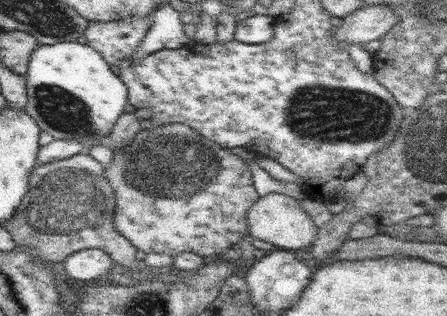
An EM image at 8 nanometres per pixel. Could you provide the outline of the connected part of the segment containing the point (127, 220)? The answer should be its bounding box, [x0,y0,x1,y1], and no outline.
[103,123,260,259]

